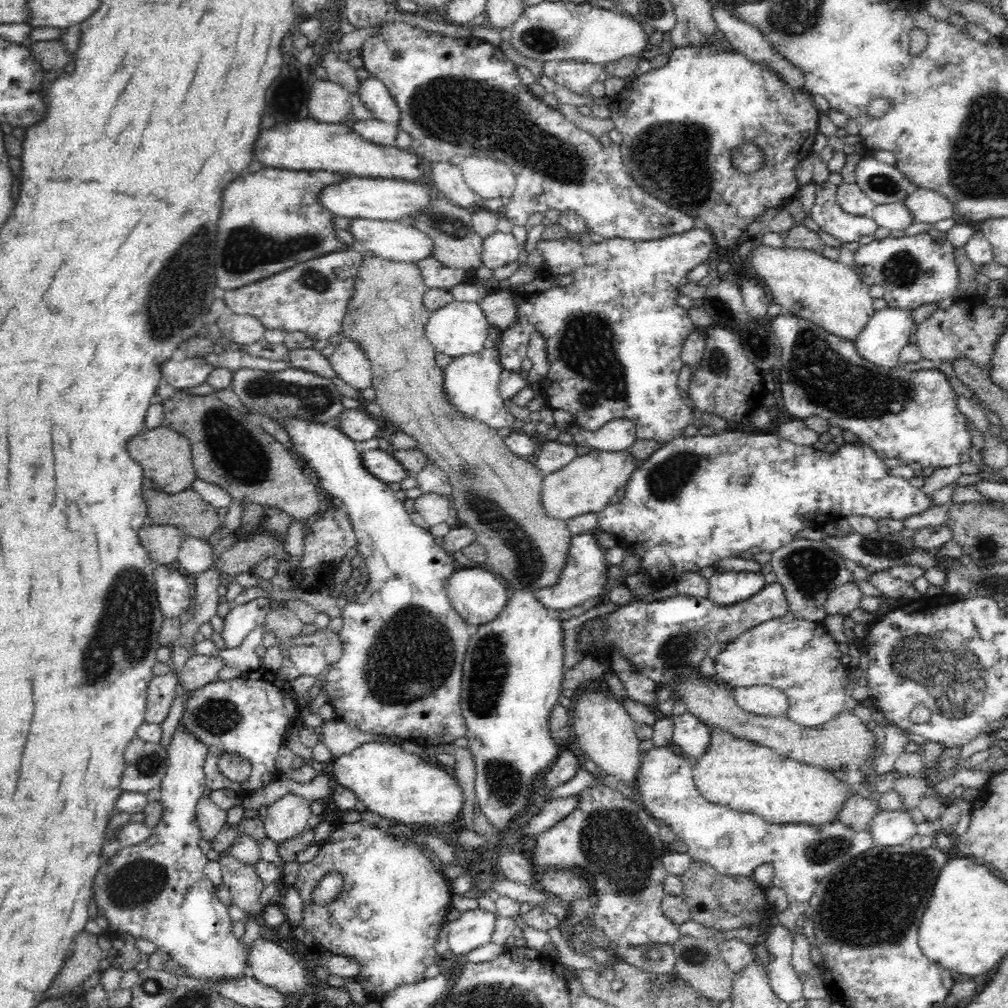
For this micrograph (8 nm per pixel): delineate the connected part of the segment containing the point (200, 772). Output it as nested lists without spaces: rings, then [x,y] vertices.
[[[179,725],[172,734],[167,748],[167,771],[160,784],[162,818],[146,842],[134,846],[121,846],[98,870],[93,885],[98,915],[108,919],[107,931],[132,936],[135,940],[150,940],[158,951],[170,955],[176,964],[189,976],[214,983],[220,980],[246,977],[248,974],[247,948],[234,937],[229,908],[216,897],[214,884],[205,876],[205,864],[209,861],[198,846],[202,840],[196,820],[200,800],[206,790],[206,776],[203,769],[208,747],[198,737]]]

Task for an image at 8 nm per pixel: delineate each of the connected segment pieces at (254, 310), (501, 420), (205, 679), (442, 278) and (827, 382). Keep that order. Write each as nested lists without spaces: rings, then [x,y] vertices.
[[[354,243],[354,246],[350,244],[348,252],[330,252],[326,256],[320,256],[320,259],[298,263],[286,271],[279,272],[276,276],[259,280],[257,283],[219,291],[218,297],[224,300],[229,312],[250,313],[250,315],[261,320],[264,327],[268,330],[278,328],[286,331],[288,334],[301,330],[302,332],[306,332],[306,336],[314,340],[328,339],[330,336],[341,332],[349,299],[350,296],[353,296],[354,282],[362,266],[362,255],[357,250],[353,250],[356,247],[358,247],[357,243]]]
[[[490,342],[477,353],[466,353],[461,357],[454,357],[444,369],[444,386],[447,400],[455,406],[466,418],[485,422],[489,428],[496,431],[501,428],[513,429],[515,416],[504,408],[504,399],[500,397],[499,380],[503,366],[498,353],[496,342]]]
[[[192,655],[184,664],[180,682],[186,694],[214,682],[226,666],[217,656]]]
[[[426,258],[417,263],[427,288],[450,290],[456,284],[474,283],[477,278],[474,270],[462,270],[443,265],[438,259]]]
[[[782,312],[767,326],[780,344],[780,384],[786,410],[802,418],[822,417],[829,427],[839,427],[856,435],[870,446],[882,461],[889,458],[920,462],[923,468],[960,466],[969,459],[972,440],[964,414],[957,408],[958,394],[954,392],[946,375],[938,368],[921,369],[910,366],[882,367],[870,363],[858,353],[855,341],[844,339],[796,315]]]

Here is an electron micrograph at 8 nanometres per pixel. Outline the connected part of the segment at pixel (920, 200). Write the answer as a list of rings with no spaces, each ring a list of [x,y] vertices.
[[[919,188],[903,203],[911,212],[915,222],[934,225],[935,222],[946,220],[946,218],[956,218],[952,202],[941,196],[940,193],[932,192],[929,189]]]

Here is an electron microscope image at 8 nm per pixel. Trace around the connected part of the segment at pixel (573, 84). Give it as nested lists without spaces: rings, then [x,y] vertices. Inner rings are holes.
[[[552,60],[543,64],[543,75],[576,94],[587,95],[588,88],[598,80],[604,67],[574,60]]]

